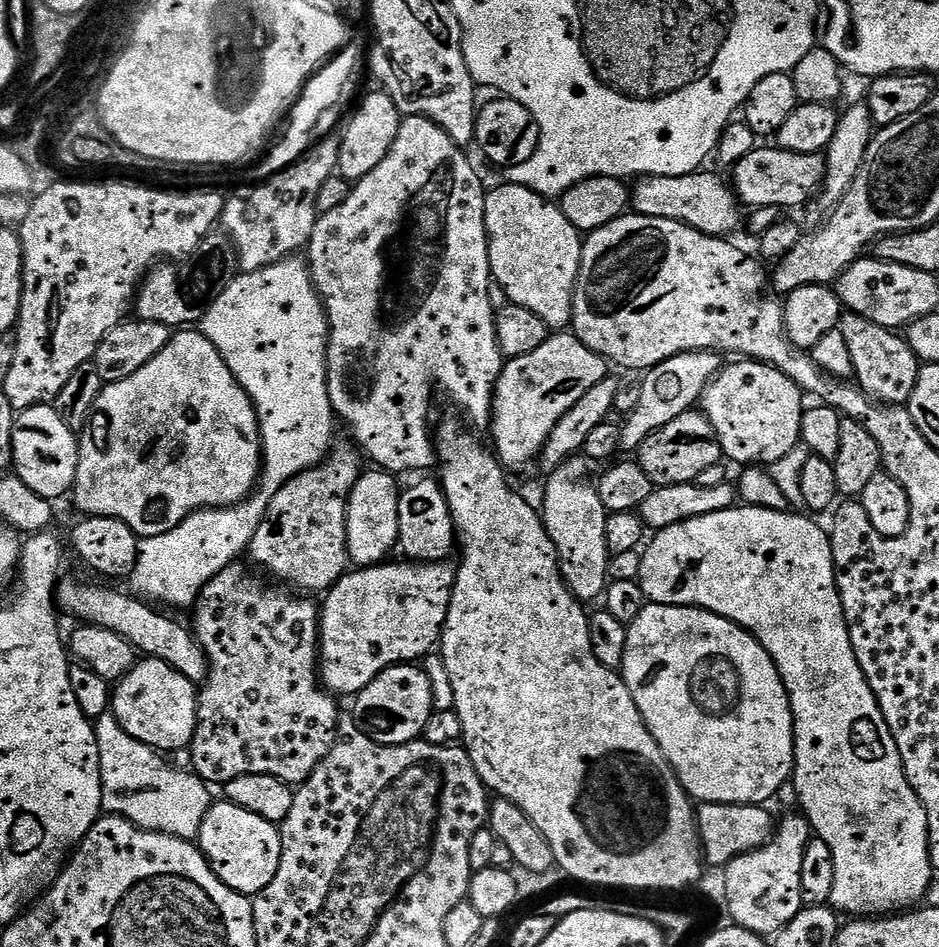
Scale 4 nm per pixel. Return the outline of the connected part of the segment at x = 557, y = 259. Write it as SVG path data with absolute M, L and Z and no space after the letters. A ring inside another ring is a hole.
M507 182L501 183L501 185L501 188L496 188L493 192L491 189L484 198L484 225L488 231L488 257L492 267L492 279L501 284L502 290L506 290L511 303L522 306L526 310L534 310L534 314L538 314L538 318L542 318L542 322L546 322L549 329L567 329L572 323L572 295L576 292L576 279L580 273L580 259L584 249L582 234L573 226L570 218L566 218L566 214L560 209L559 203L553 202L547 196L539 196L537 192L526 186L518 186Z

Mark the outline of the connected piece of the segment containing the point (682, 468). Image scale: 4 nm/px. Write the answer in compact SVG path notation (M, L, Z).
M693 410L678 414L674 422L666 422L638 449L638 463L652 480L653 485L665 488L675 484L690 484L696 481L702 470L721 463L722 453L714 426L710 426L703 411Z

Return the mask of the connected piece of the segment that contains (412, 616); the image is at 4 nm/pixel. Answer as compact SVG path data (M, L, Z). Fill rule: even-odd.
M385 562L371 568L356 568L344 573L344 577L328 589L323 597L324 608L319 609L320 663L318 671L327 691L337 698L355 698L362 689L370 686L382 670L395 664L420 662L428 651L435 649L444 632L446 614L450 610L450 598L456 581L456 570L448 562Z

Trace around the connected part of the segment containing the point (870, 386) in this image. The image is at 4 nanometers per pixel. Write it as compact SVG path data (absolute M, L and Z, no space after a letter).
M850 311L841 315L839 329L854 361L854 380L858 387L879 403L907 405L922 367L922 361L910 350L907 339Z

